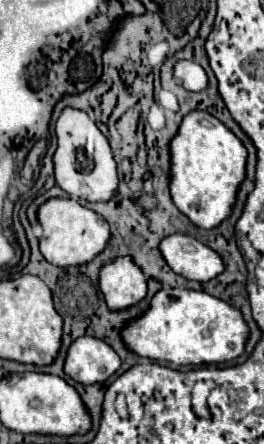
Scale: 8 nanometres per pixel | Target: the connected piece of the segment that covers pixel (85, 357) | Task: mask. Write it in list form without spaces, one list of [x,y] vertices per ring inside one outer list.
[[[80,337],[68,349],[64,371],[82,385],[94,385],[110,379],[120,365],[118,353],[108,343],[102,339]]]

